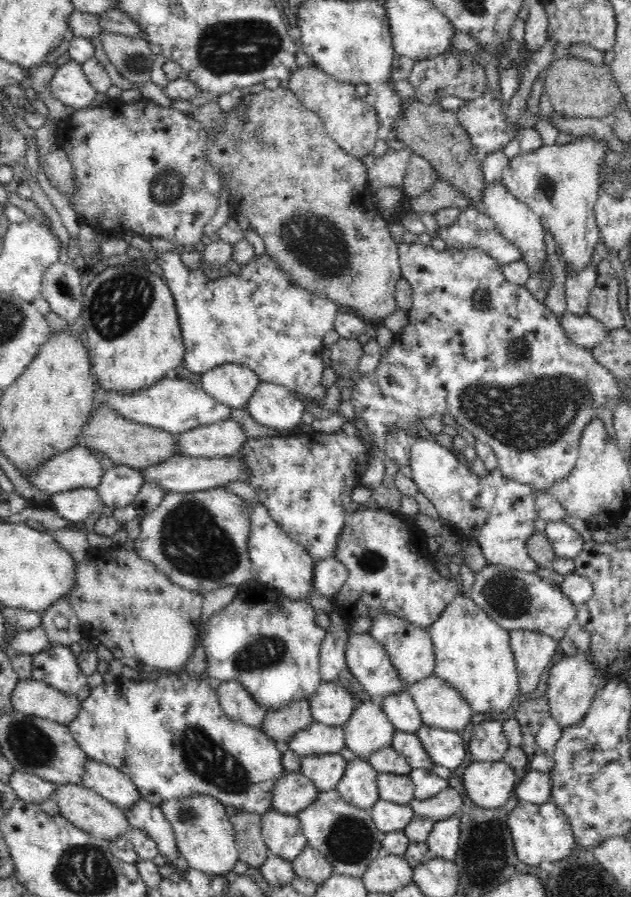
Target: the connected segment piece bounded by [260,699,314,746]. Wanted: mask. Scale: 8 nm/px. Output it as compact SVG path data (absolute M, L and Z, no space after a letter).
M309 699L296 700L279 709L268 710L261 731L281 746L314 722Z

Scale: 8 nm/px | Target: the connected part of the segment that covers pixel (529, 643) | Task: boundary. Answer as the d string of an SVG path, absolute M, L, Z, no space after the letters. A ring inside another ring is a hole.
M510 630L509 635L519 676L519 690L530 694L536 690L544 668L556 655L558 641L532 630Z

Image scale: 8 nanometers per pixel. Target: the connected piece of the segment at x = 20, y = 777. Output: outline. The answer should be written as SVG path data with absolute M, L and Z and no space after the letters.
M16 770L11 774L9 785L16 791L18 798L39 803L52 798L56 783L44 780L36 774Z

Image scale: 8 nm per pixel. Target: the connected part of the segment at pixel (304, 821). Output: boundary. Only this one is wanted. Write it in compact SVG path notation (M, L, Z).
M336 789L320 791L303 811L298 812L297 819L307 838L307 845L323 854L336 874L361 877L375 858L382 855L385 833L376 828L371 811L348 804Z

